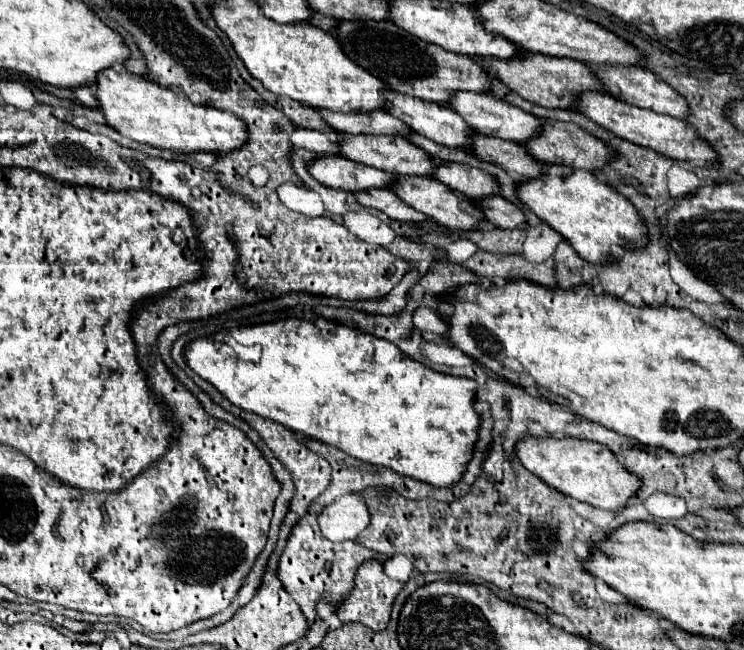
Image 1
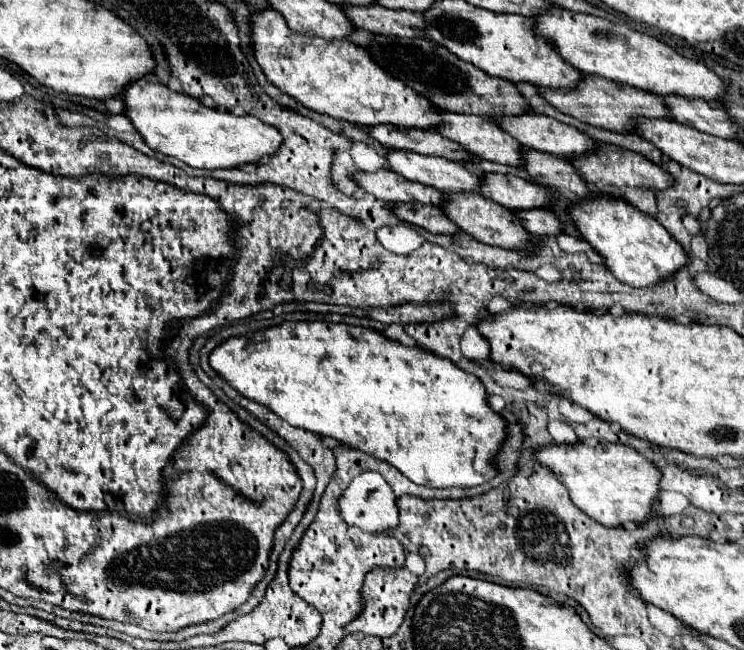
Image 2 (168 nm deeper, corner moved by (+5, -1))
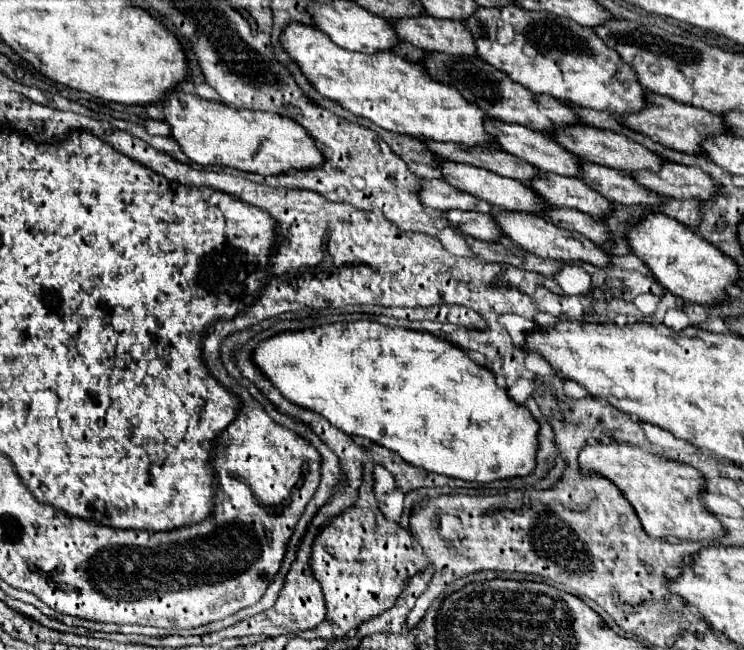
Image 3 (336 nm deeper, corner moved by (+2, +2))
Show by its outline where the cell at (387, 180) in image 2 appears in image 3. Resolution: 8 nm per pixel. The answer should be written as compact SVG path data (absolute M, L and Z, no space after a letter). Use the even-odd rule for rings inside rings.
M423 180L423 190L421 190L421 200L423 206L427 204L427 208L439 210L439 212L447 212L447 210L473 210L473 212L485 212L491 214L493 206L451 186L445 180Z

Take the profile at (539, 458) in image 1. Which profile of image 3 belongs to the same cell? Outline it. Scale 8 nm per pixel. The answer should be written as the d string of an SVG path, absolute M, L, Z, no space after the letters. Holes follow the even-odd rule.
M587 444L579 454L581 470L599 472L615 482L633 504L645 532L653 538L675 536L681 540L719 540L725 536L723 524L701 502L703 476L699 470L659 454L651 454L633 444Z

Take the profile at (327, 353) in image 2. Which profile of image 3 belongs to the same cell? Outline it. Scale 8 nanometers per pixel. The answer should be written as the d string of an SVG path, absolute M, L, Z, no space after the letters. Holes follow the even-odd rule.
M371 320L335 322L335 324L325 324L325 326L311 328L311 330L281 332L281 334L277 334L277 336L261 342L255 348L253 358L255 358L257 366L261 368L261 372L281 390L281 394L285 398L289 398L291 402L295 402L295 404L299 404L303 408L309 408L313 412L319 412L321 416L325 416L333 426L337 426L345 434L369 438L369 440L377 442L379 446L385 446L385 448L397 452L403 460L407 460L409 464L413 464L417 468L425 468L429 472L445 474L445 476L459 478L459 480L493 482L493 480L501 480L501 478L529 476L529 474L533 474L533 470L537 466L535 456L537 456L537 450L539 450L539 422L531 416L531 412L525 406L519 406L517 402L513 402L511 396L507 394L507 390L497 386L495 374L491 370L475 364L463 352L463 348L459 348L459 346L455 346L449 340L443 340L439 336L431 336L429 332L411 330L411 328L403 328L403 326L383 326L383 324L371 322Z

